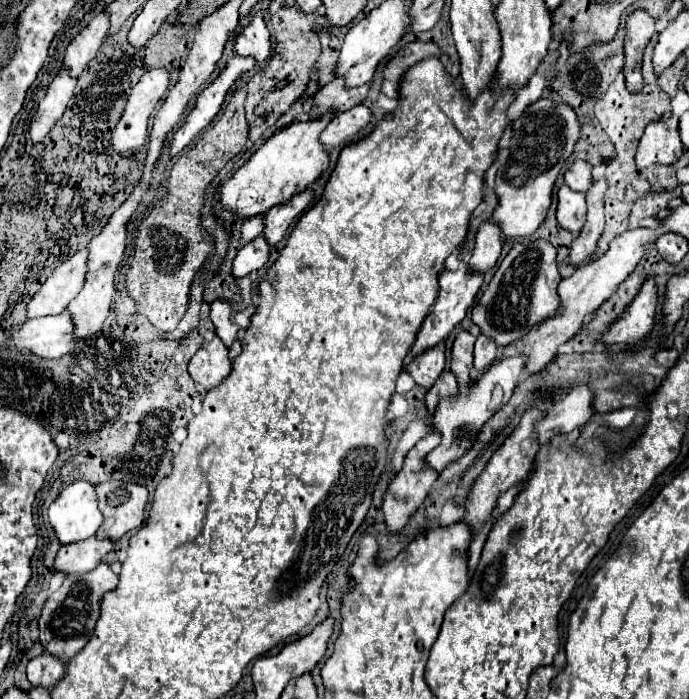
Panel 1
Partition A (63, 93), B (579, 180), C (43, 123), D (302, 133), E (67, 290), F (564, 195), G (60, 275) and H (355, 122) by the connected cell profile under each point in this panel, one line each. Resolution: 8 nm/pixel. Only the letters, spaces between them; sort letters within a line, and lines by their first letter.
A C
B
D
E G
F
H

